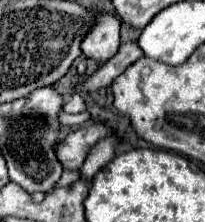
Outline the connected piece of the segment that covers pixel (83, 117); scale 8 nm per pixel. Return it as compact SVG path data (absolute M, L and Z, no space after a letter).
M84 111L84 113L78 113L78 115L68 115L68 113L60 113L60 125L62 127L80 127L80 125L84 125L88 119L90 119L90 115L88 115L88 111Z

